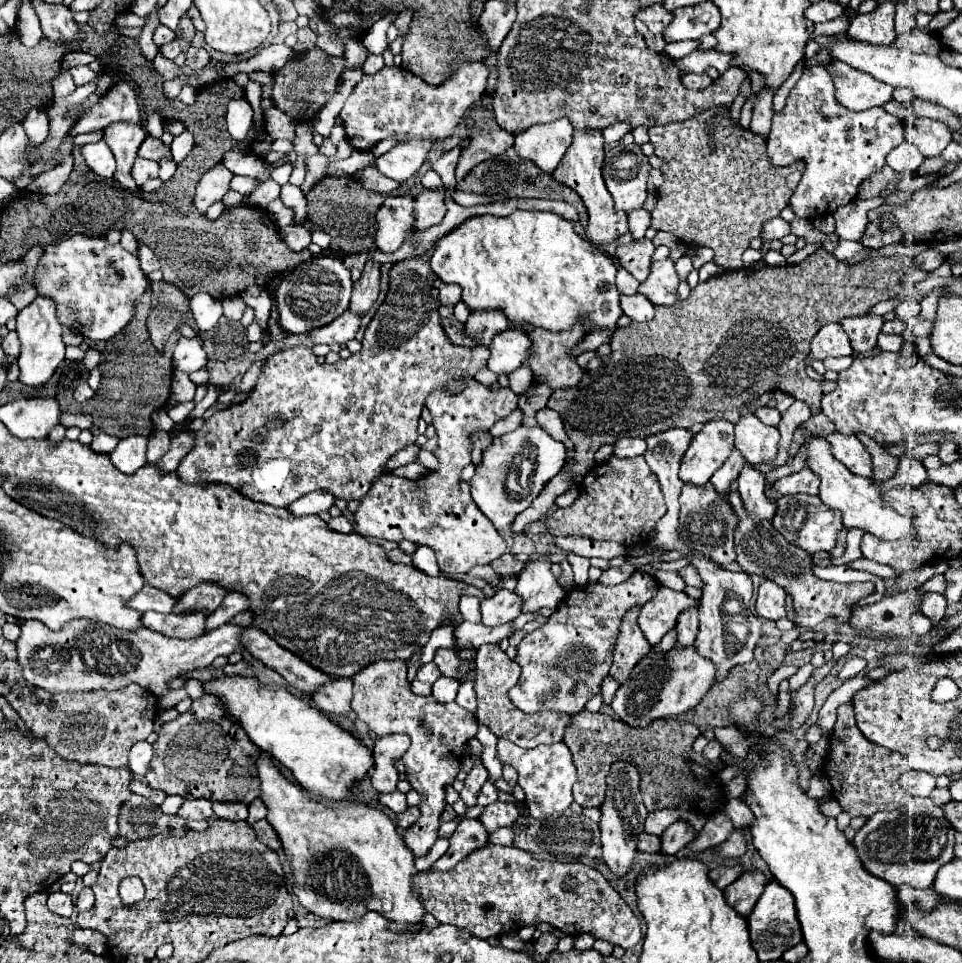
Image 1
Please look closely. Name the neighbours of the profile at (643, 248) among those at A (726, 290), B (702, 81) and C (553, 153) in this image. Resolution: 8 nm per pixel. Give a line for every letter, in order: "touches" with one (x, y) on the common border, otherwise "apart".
A: apart
B: apart
C: apart

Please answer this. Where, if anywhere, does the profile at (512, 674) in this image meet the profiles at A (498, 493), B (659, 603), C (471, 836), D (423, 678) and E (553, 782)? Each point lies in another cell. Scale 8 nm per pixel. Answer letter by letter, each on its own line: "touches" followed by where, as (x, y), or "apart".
A: apart
B: apart
C: apart
D: apart
E: touches (526, 747)

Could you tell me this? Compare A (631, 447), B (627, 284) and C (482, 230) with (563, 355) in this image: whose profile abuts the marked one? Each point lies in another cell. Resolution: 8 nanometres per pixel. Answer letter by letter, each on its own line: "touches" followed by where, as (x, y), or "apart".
A: apart
B: apart
C: touches (560, 331)

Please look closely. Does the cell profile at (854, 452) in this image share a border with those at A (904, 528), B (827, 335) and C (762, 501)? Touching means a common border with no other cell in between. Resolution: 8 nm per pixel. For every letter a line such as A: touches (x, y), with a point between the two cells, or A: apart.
A: touches (842, 463)
B: apart
C: apart

